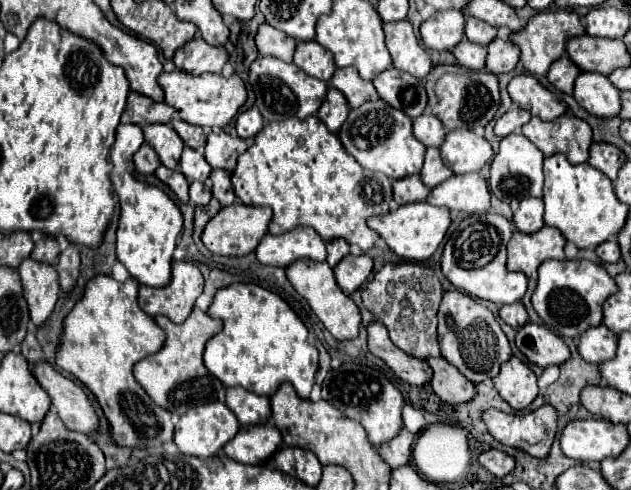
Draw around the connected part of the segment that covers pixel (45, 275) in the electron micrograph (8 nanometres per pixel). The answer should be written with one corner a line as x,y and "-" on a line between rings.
28,258
20,264
18,274
24,286
24,298
30,308
30,320
34,326
40,326
52,314
58,302
58,272
50,264
38,264
32,258

